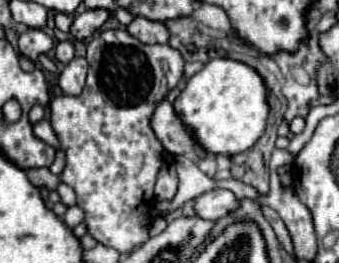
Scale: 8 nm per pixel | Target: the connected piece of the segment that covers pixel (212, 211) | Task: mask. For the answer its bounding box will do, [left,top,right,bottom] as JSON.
[195,188,241,220]

